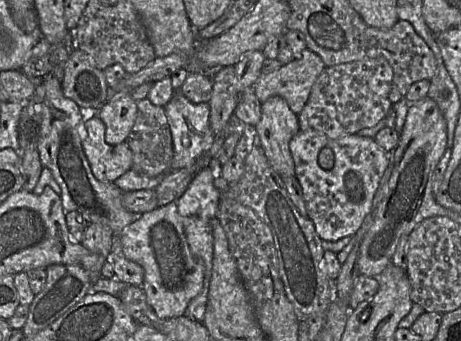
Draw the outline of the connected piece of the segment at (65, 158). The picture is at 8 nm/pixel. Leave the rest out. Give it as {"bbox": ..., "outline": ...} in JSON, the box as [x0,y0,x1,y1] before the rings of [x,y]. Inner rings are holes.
{"bbox":[38,74,144,286],"outline":[[[53,74],[47,75],[38,84],[45,87],[43,117],[40,126],[38,152],[43,167],[51,170],[53,177],[61,188],[61,200],[66,212],[80,212],[88,223],[100,223],[113,231],[113,251],[109,256],[115,279],[129,285],[141,286],[144,279],[143,268],[128,260],[122,253],[117,239],[118,234],[129,224],[136,215],[126,210],[122,204],[123,191],[114,183],[99,181],[92,173],[89,161],[82,147],[82,124],[88,114],[73,100],[64,96],[61,81]]]}

